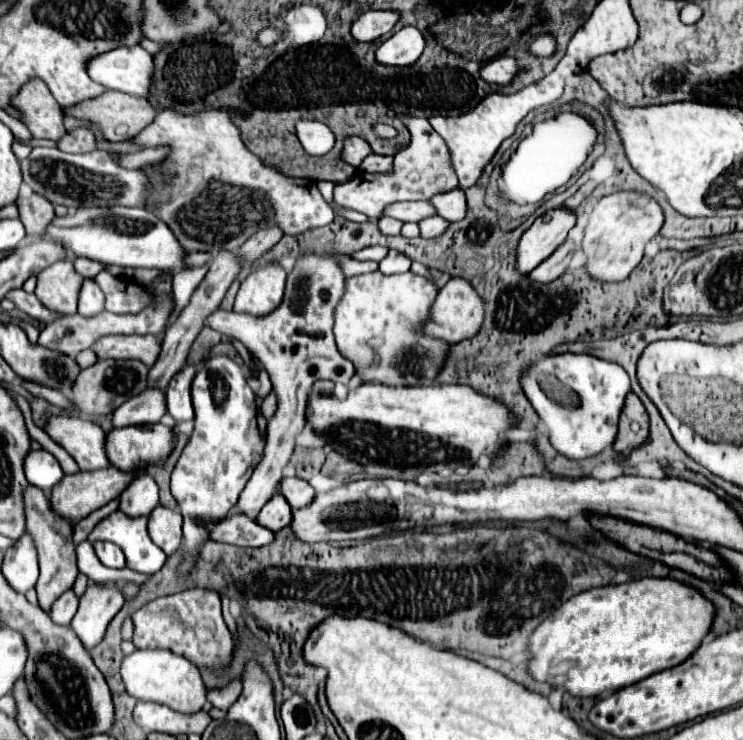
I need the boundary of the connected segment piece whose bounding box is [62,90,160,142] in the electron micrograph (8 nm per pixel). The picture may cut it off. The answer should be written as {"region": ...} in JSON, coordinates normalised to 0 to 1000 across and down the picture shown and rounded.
{"region":[[[143,122],[137,130],[121,132],[121,135],[110,135],[100,143],[89,143],[83,146],[86,157],[102,159],[102,162],[116,162],[121,168],[127,168],[137,184],[148,192],[156,189],[170,189],[170,186],[180,186],[188,181],[188,176],[194,176],[207,157],[215,151],[215,146],[207,146],[197,132],[183,132],[183,130],[172,130],[167,124],[156,124],[156,122]]]}

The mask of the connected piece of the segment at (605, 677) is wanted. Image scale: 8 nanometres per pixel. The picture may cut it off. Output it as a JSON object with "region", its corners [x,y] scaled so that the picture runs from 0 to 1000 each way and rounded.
{"region":[[[864,781],[840,789],[818,789],[794,795],[770,805],[754,824],[746,824],[713,859],[713,911],[727,922],[759,927],[770,941],[810,941],[821,932],[856,924],[888,905],[904,903],[926,892],[956,854],[964,819],[937,795],[902,781]]]}

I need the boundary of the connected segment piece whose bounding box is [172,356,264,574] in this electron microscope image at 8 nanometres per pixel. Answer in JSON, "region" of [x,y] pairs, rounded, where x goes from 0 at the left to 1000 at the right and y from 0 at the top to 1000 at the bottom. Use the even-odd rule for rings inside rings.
{"region":[[[307,481],[280,484],[258,516],[258,543],[264,557],[261,584],[231,638],[231,668],[248,697],[245,741],[250,751],[242,776],[256,773],[269,735],[280,730],[280,719],[272,716],[261,700],[299,703],[318,684],[323,665],[355,616],[355,589],[345,573],[342,530],[315,486]]]}

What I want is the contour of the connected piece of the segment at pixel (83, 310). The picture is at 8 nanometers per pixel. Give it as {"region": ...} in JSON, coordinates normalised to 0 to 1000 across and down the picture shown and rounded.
{"region":[[[113,378],[108,392],[108,408],[105,408],[105,424],[110,427],[129,427],[140,419],[140,397],[137,392],[124,381]]]}

